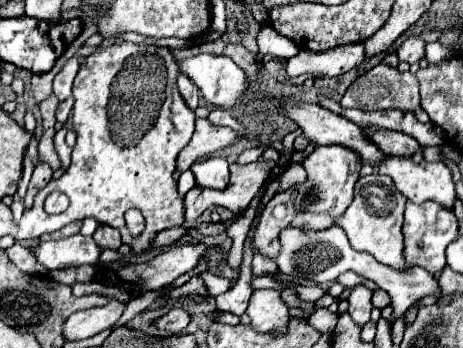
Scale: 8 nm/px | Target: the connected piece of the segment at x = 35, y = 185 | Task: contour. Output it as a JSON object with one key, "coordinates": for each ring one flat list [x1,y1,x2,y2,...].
{"coordinates":[[39,161,37,167,35,167,35,171,33,171,33,177,31,177,31,183,29,183,27,195,23,197,25,207,31,207,31,205,33,205,33,197,37,195,37,191,39,191,41,187,45,187,45,185,51,181,51,175,53,175,53,169,51,169,47,163]]}

